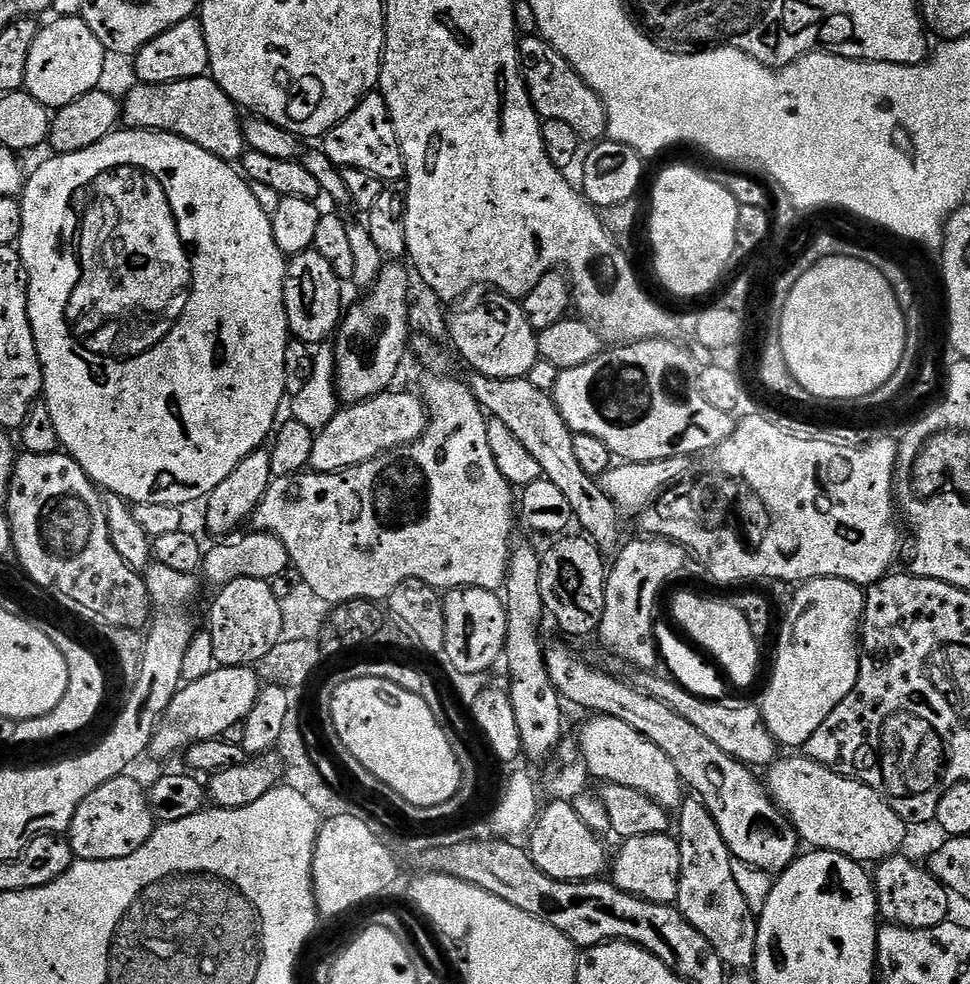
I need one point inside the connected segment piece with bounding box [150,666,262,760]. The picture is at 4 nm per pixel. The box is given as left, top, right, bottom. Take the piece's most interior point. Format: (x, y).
(203, 710)

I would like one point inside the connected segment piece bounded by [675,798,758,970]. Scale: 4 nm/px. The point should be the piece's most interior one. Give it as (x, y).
(708, 897)

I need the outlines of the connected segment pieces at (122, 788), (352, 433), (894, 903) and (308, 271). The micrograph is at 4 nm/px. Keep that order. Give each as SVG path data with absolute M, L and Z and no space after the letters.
M132 774L116 776L98 786L80 803L68 827L66 838L76 860L113 860L126 858L152 837L158 822L152 816L145 785L140 785Z
M387 390L380 392L377 396L370 397L366 401L357 404L350 404L341 407L330 422L321 432L316 433L314 450L310 450L310 462L308 468L314 472L341 472L347 468L358 466L362 462L370 462L387 452L393 452L396 448L405 448L407 444L412 444L426 430L428 425L428 410L419 395L412 392L394 392Z
M897 854L889 860L879 861L875 868L878 912L887 923L901 924L904 928L933 928L949 919L948 911L952 908L953 897L927 867L920 865L919 868L914 861L907 860L904 854Z
M309 250L288 260L288 273L284 283L284 305L288 311L288 331L304 344L320 344L339 329L342 321L340 310L342 281L322 254Z

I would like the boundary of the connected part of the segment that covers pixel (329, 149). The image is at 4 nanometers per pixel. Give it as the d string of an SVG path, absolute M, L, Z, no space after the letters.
M373 90L367 96L361 98L358 106L354 106L354 110L350 110L350 114L346 114L346 118L342 118L342 122L338 122L329 132L324 133L322 147L326 158L330 158L330 162L334 162L339 169L357 168L358 170L366 170L385 182L400 182L405 179L404 155L396 137L394 122L390 118L390 110L386 106L384 96L378 90Z

